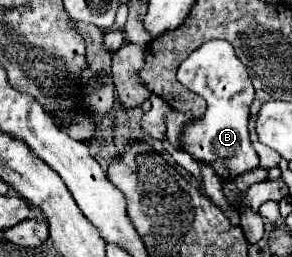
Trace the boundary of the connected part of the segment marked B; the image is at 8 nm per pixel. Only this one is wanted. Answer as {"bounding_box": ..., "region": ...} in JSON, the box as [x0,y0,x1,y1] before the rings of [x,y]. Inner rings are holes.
{"bounding_box":[177,39,259,181],"region":[[[215,39],[195,49],[177,71],[177,79],[189,89],[199,91],[207,101],[207,111],[201,119],[195,119],[181,135],[181,147],[193,155],[193,159],[209,163],[223,181],[233,181],[237,175],[259,167],[259,157],[249,141],[249,109],[255,99],[255,89],[245,63],[237,57],[233,45]]]}

